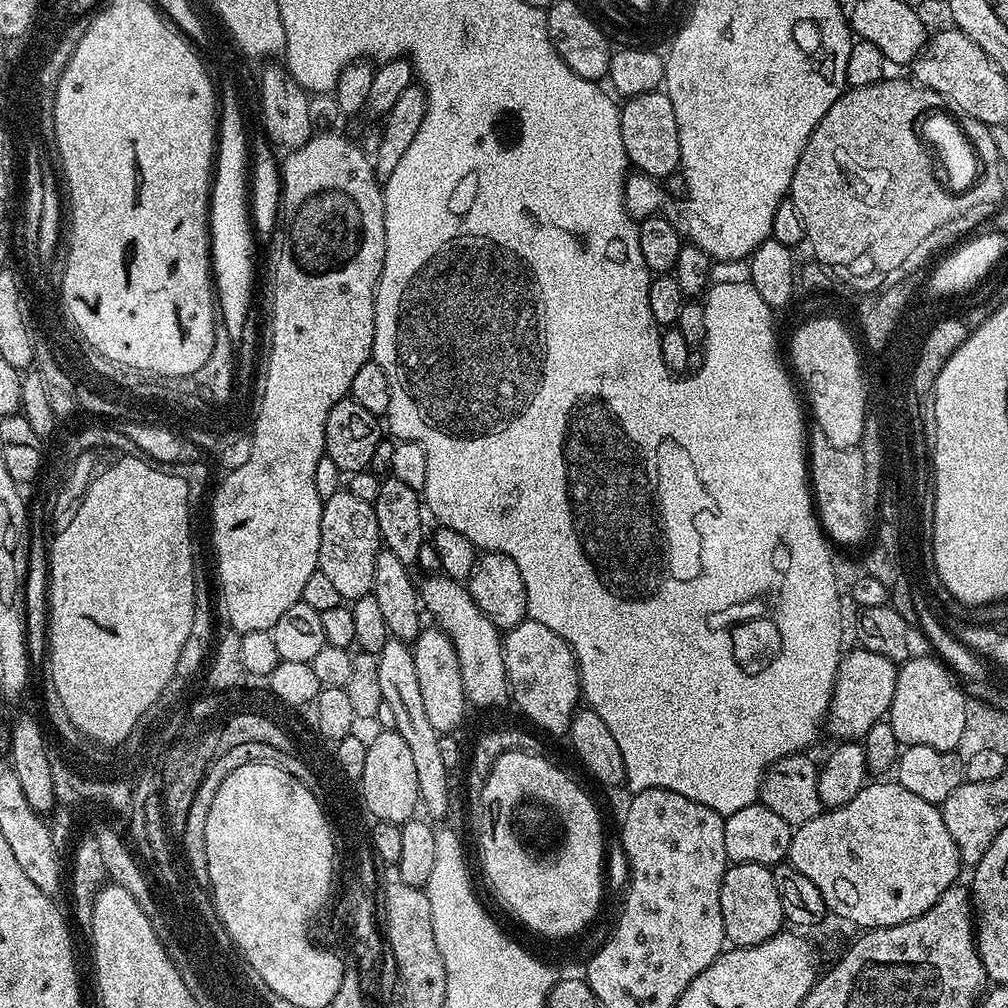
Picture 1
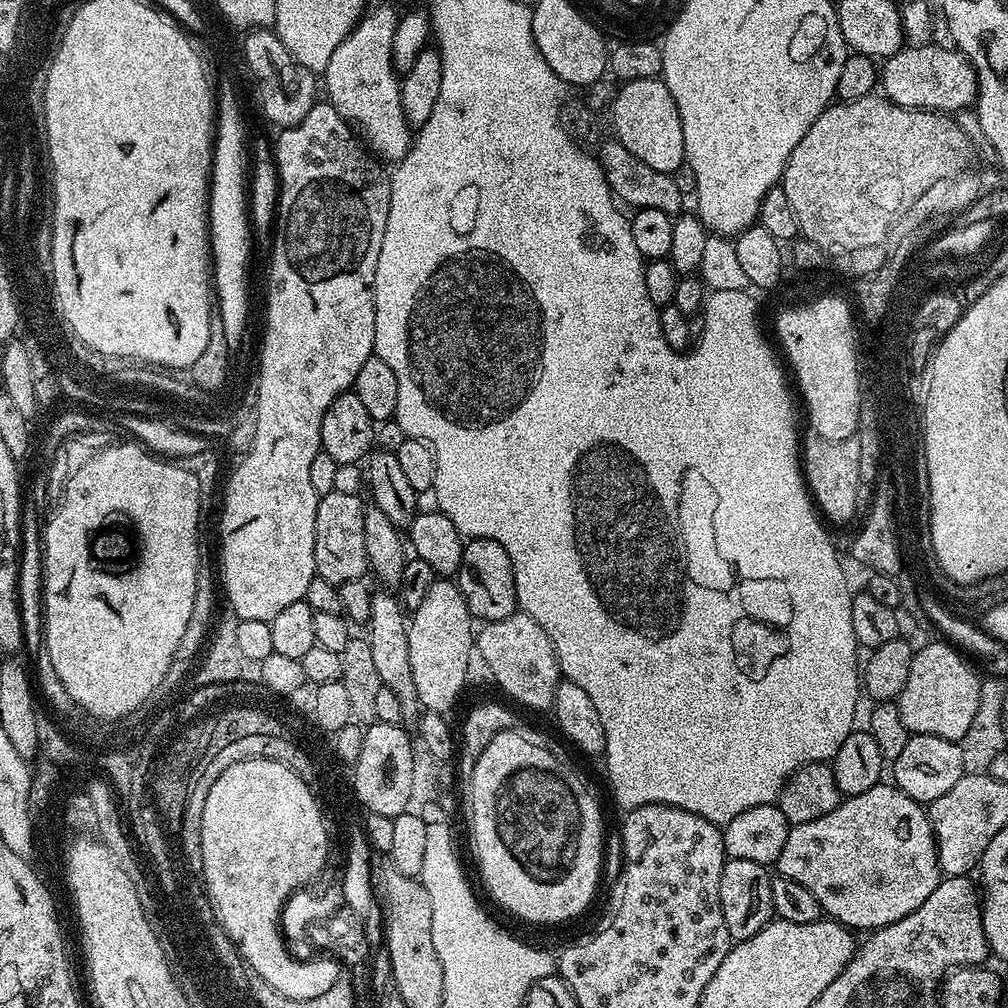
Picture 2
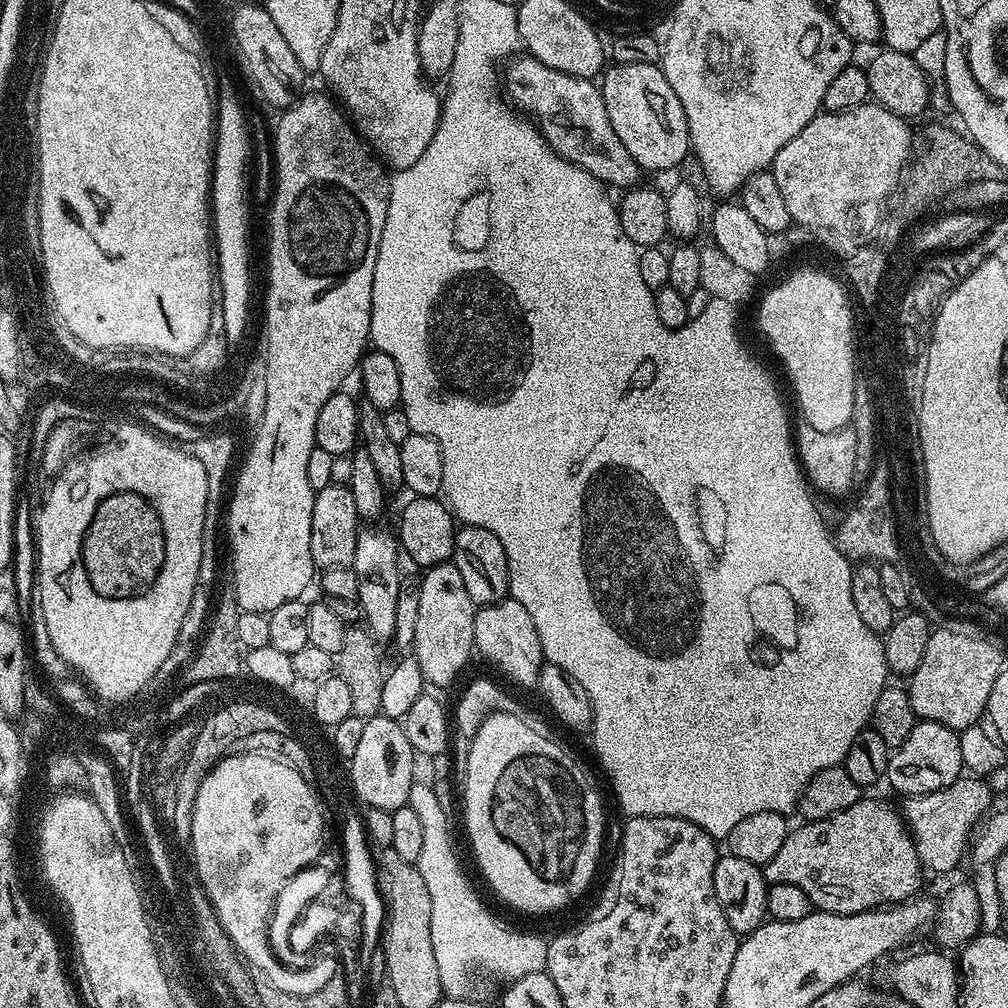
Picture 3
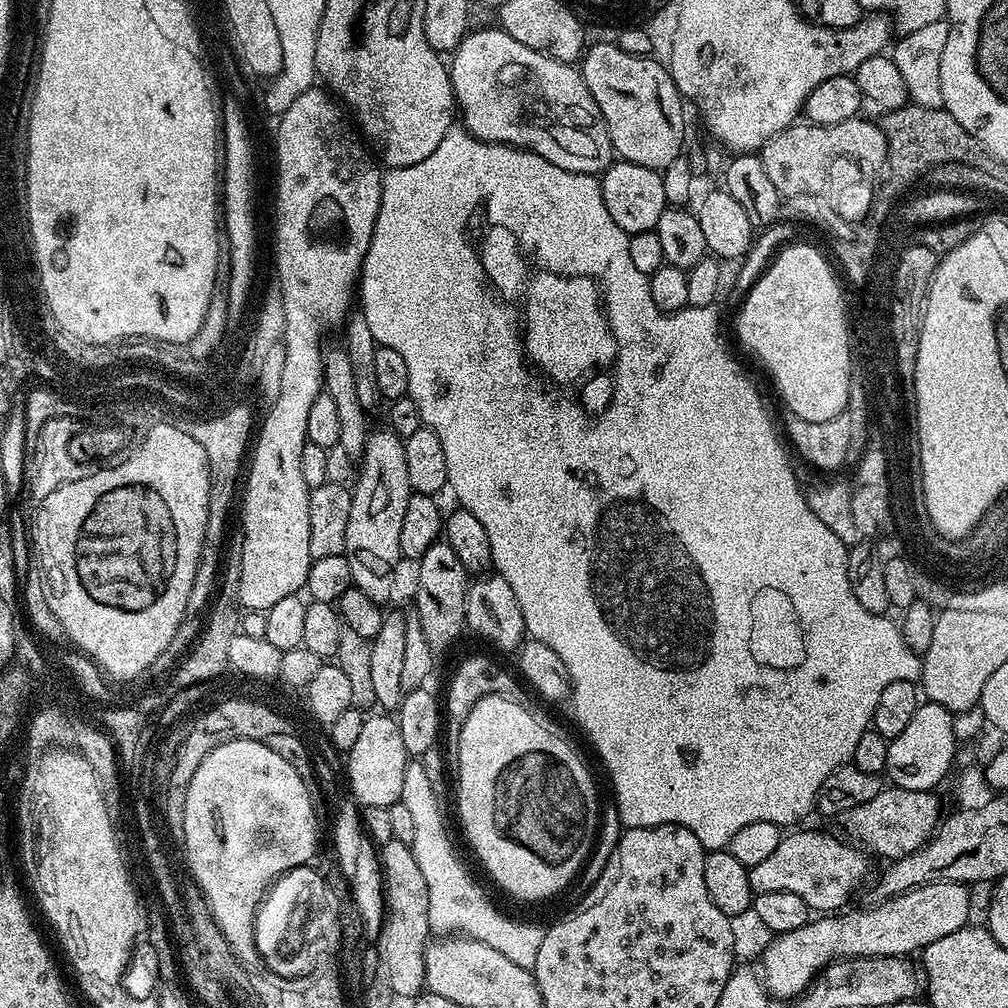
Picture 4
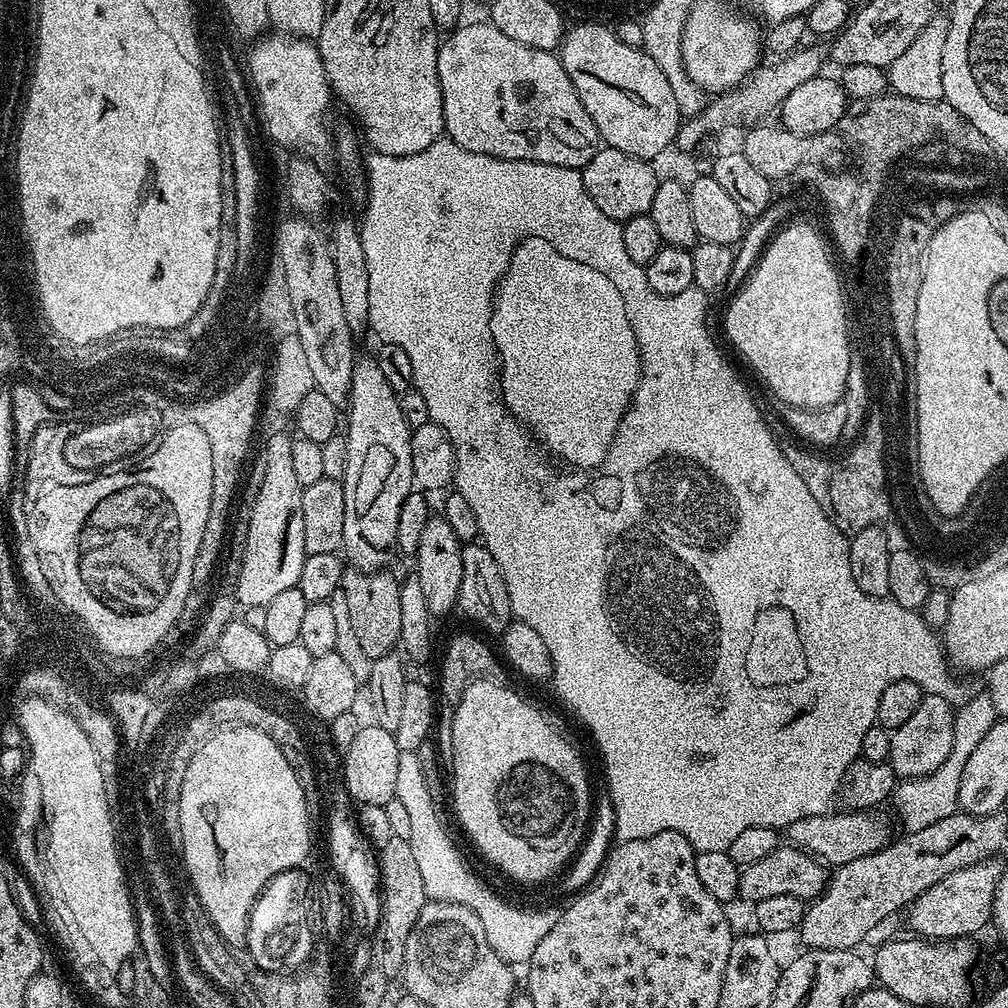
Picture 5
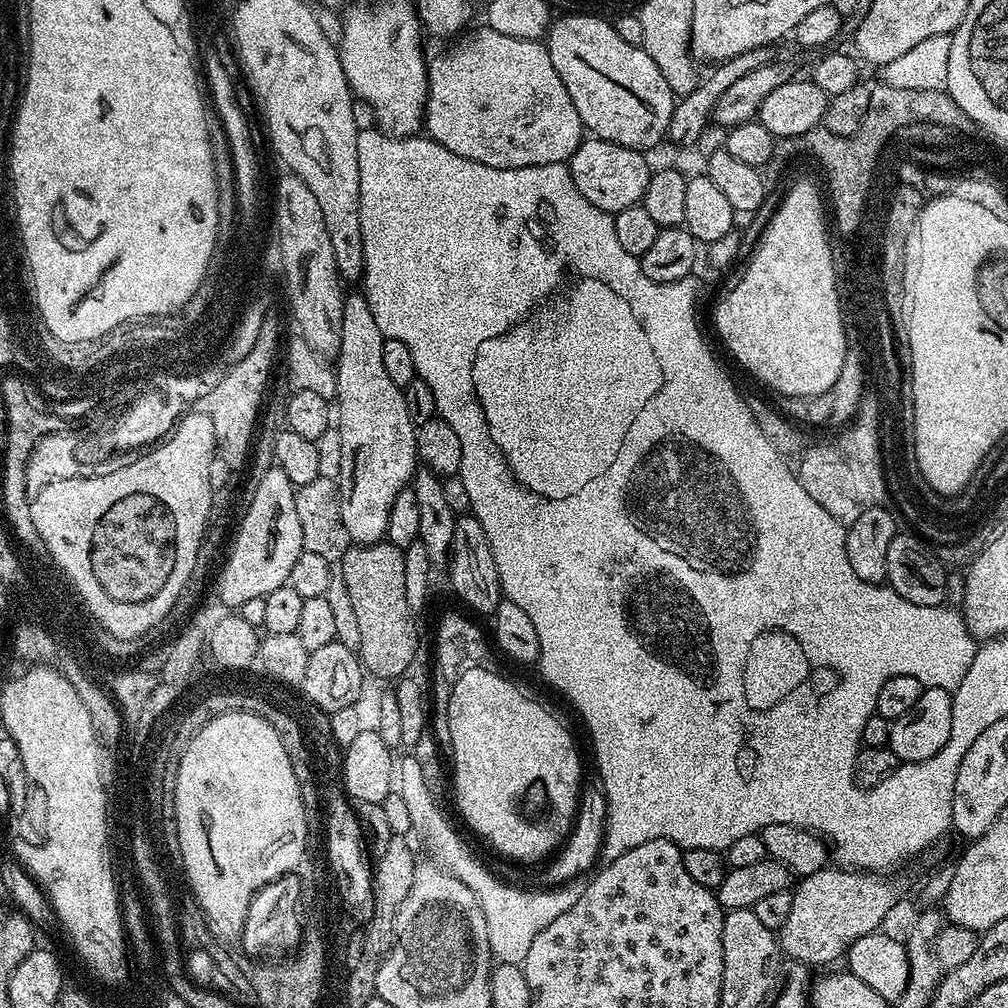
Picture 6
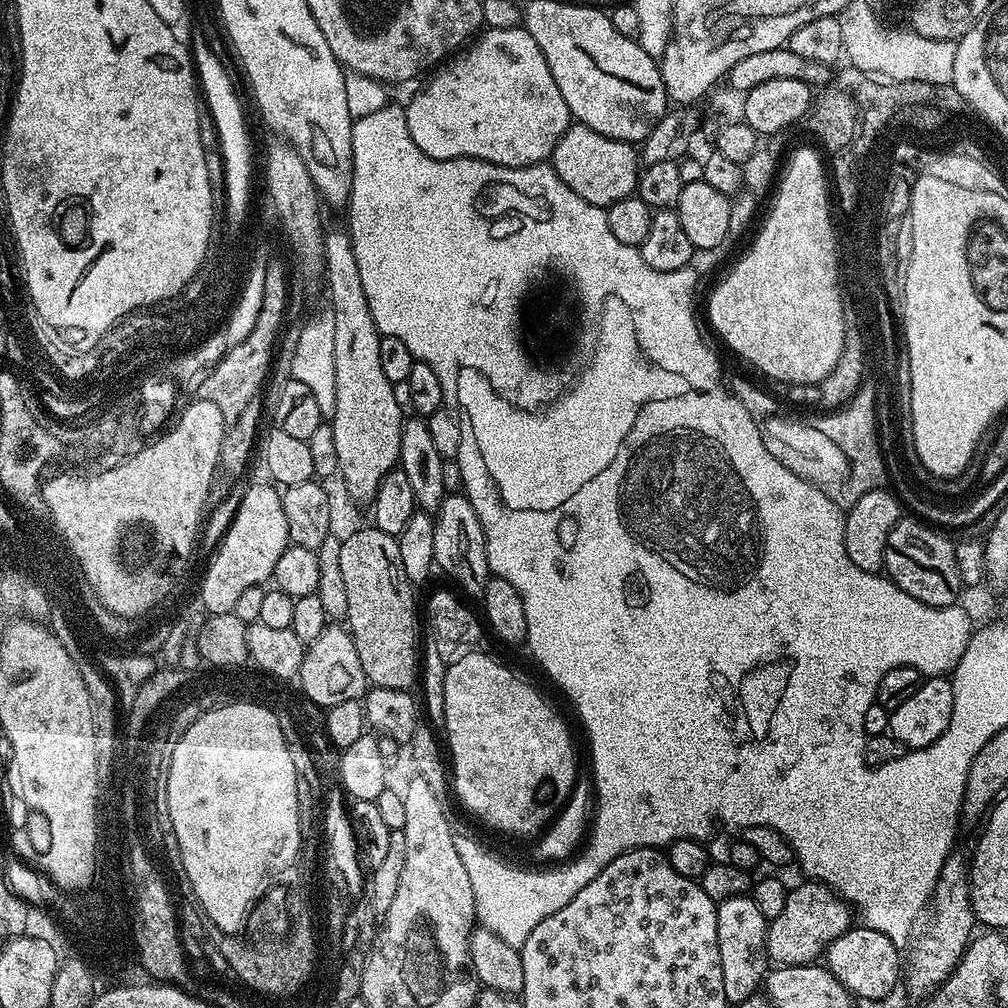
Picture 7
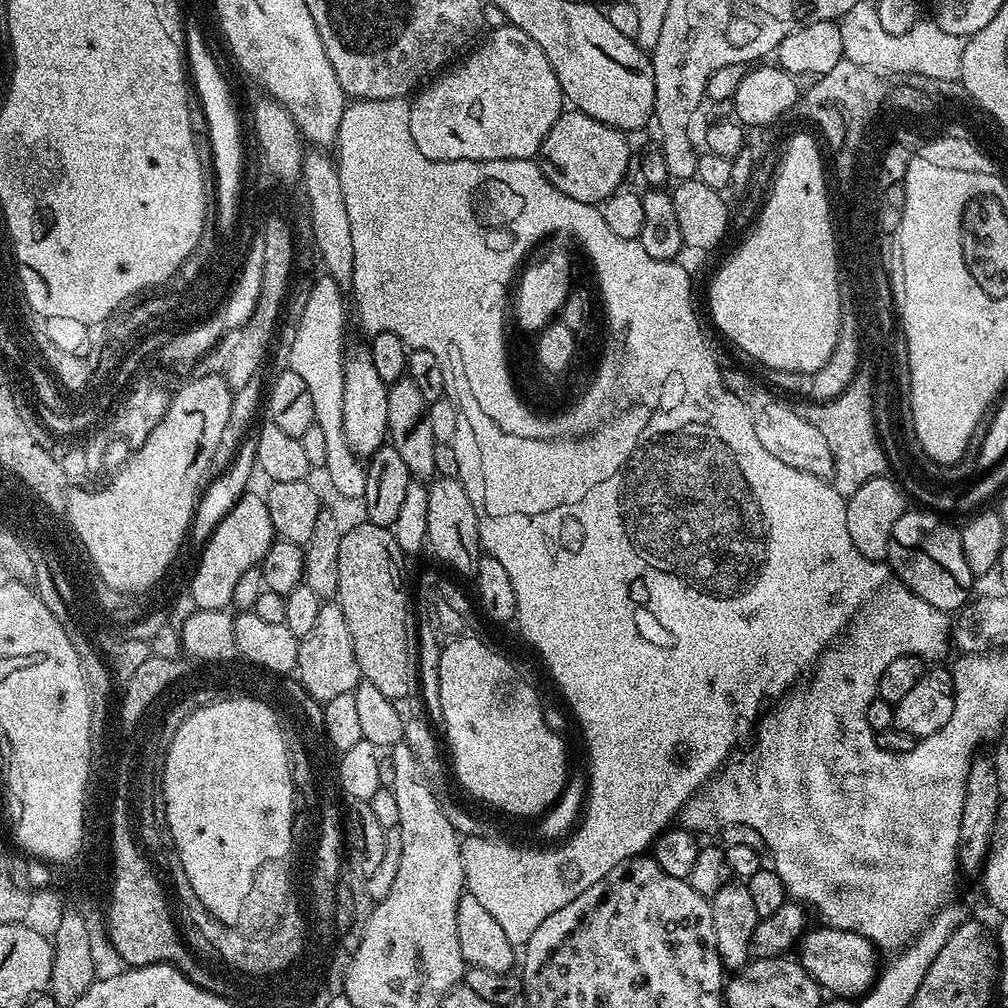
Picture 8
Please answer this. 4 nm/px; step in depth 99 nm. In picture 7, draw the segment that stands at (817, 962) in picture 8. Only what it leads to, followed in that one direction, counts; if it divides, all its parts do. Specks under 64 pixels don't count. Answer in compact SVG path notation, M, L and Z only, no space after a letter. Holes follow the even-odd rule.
M852 926L827 944L827 951L822 956L830 974L842 982L842 986L851 992L857 1001L884 1000L891 994L902 978L902 958L898 952L898 945L886 934L878 930L870 930L863 926Z

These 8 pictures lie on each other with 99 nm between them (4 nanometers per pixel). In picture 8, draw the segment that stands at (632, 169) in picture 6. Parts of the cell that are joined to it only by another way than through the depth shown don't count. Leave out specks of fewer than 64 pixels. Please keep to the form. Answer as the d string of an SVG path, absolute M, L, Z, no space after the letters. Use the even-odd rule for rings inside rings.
M565 110L554 122L550 134L546 134L538 156L544 176L562 194L578 202L599 205L607 196L621 191L620 183L628 172L628 140L620 129L590 118L590 114Z

